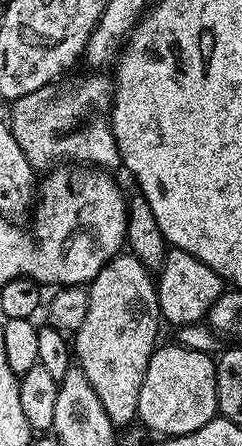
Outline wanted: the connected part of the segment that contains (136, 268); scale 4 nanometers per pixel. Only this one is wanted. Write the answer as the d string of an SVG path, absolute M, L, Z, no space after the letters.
M118 254L99 270L87 291L87 318L83 318L83 326L75 333L76 363L98 394L111 422L115 426L134 423L139 406L139 386L143 386L147 362L151 362L151 354L159 344L157 331L163 328L157 285L150 269L145 268L139 258Z

